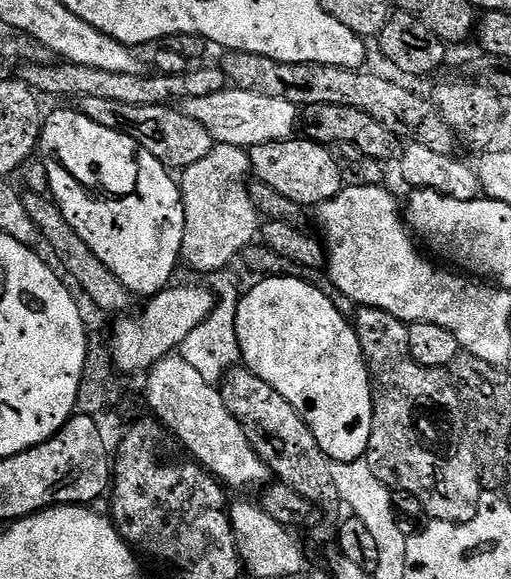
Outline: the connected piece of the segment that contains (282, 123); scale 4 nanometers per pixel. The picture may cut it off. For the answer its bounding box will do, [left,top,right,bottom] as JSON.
[180,86,300,150]

